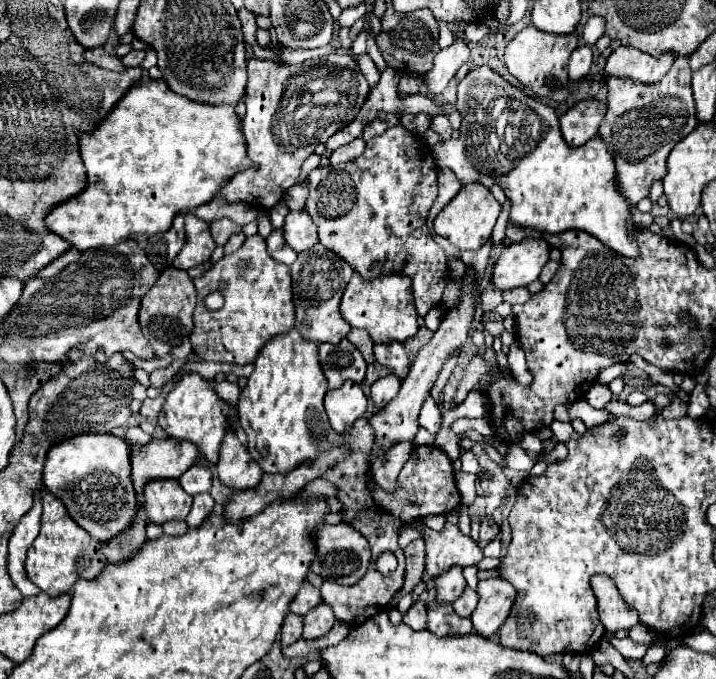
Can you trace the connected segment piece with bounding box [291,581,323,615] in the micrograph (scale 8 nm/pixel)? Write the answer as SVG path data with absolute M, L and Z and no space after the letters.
M303 581L303 587L299 589L297 597L293 599L291 603L291 611L297 613L297 615L305 615L307 611L311 611L313 607L317 607L321 603L321 595L319 595L319 589L315 589L309 581Z

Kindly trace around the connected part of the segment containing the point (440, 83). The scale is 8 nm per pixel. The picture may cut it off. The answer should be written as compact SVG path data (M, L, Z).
M459 35L447 49L441 49L437 55L435 55L435 65L433 69L425 75L427 79L427 87L429 87L429 93L431 95L439 95L447 83L453 79L455 71L467 63L471 59L471 49L465 41L463 35Z

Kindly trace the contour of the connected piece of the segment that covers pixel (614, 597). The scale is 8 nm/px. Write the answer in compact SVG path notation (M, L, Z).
M593 575L591 589L599 603L599 619L607 631L631 629L639 623L637 613L621 599L615 583L607 575Z

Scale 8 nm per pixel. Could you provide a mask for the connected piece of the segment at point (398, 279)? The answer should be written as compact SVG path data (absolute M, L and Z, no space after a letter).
M353 275L341 299L341 315L351 327L365 329L375 343L403 343L411 339L419 327L411 279L407 279L407 275L379 275L371 281L361 275Z

